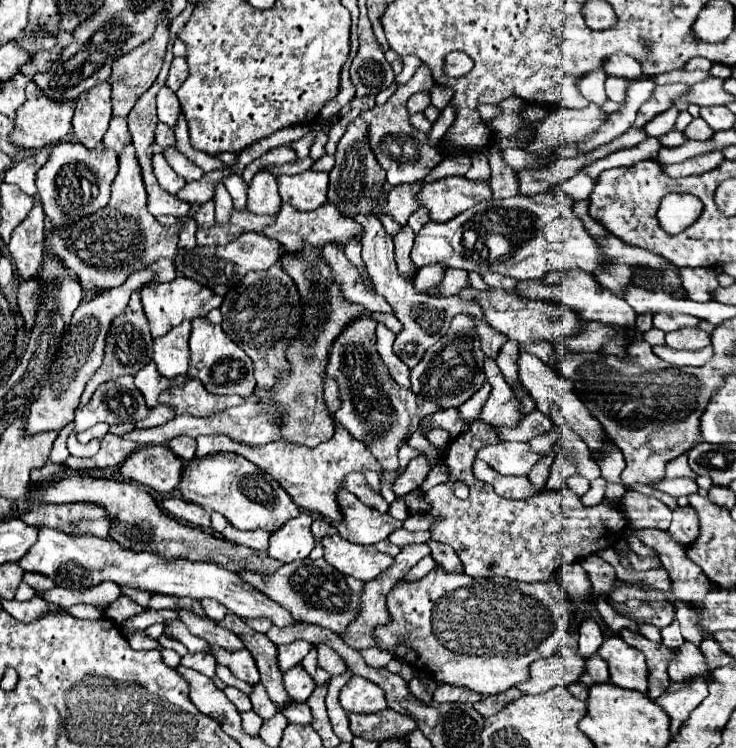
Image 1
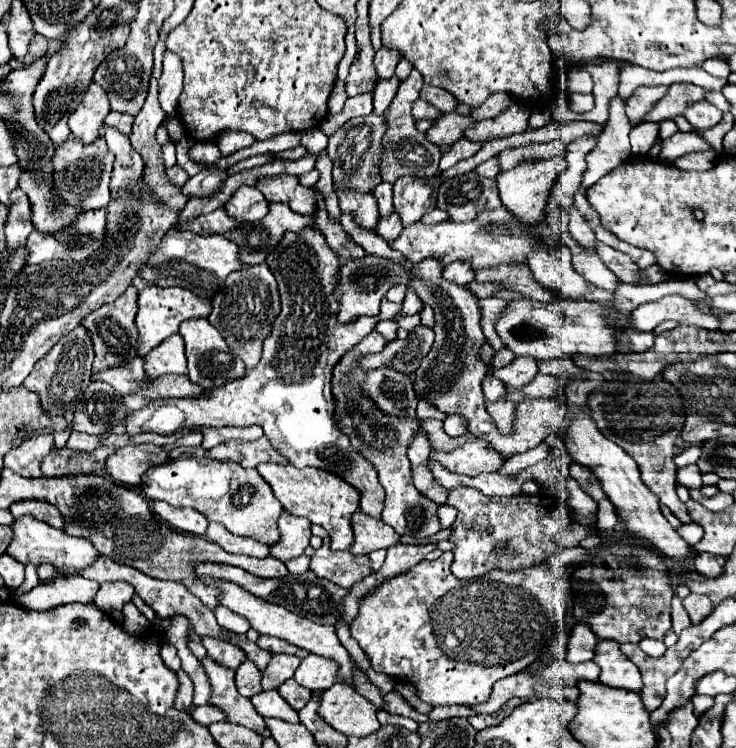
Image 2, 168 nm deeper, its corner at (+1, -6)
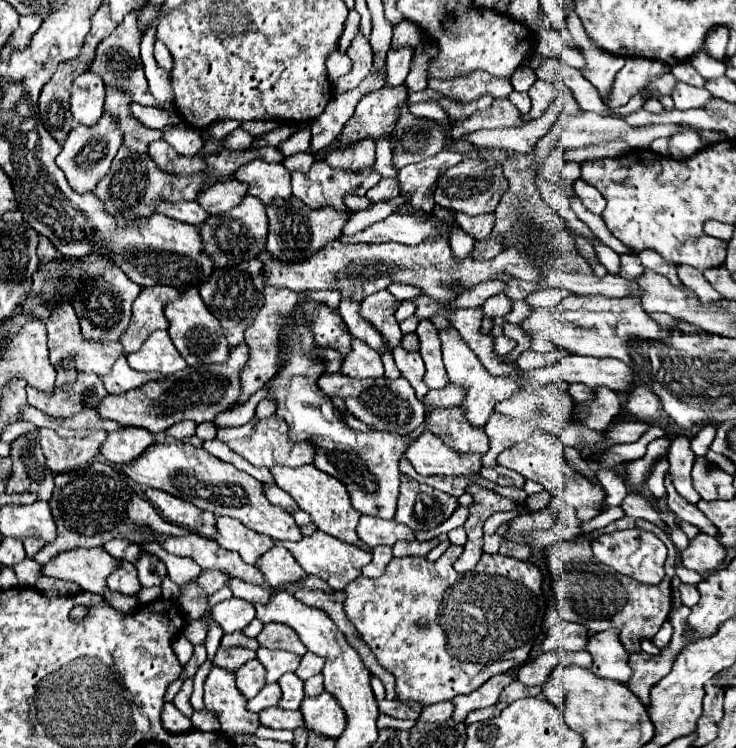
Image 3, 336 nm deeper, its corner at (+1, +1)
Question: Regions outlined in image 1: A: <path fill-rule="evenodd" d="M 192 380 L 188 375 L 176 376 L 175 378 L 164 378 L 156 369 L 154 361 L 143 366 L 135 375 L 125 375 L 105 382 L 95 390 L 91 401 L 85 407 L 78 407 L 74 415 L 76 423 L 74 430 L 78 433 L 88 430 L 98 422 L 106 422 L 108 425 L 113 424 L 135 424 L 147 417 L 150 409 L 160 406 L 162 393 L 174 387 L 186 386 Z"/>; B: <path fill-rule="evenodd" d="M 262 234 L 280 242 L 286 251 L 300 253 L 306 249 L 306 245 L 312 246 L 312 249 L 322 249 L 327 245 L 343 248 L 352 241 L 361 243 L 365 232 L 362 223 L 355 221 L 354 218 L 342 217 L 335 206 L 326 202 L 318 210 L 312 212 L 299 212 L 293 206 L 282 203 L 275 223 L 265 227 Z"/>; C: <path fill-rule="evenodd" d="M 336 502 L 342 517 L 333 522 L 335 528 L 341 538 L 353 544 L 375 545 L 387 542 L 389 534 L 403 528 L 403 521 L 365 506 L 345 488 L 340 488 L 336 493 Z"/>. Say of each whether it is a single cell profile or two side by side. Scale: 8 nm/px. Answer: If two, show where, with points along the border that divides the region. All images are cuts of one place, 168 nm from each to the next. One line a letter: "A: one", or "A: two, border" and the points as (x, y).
A: two, border (134, 375), (133, 383), (150, 408)
B: one
C: one

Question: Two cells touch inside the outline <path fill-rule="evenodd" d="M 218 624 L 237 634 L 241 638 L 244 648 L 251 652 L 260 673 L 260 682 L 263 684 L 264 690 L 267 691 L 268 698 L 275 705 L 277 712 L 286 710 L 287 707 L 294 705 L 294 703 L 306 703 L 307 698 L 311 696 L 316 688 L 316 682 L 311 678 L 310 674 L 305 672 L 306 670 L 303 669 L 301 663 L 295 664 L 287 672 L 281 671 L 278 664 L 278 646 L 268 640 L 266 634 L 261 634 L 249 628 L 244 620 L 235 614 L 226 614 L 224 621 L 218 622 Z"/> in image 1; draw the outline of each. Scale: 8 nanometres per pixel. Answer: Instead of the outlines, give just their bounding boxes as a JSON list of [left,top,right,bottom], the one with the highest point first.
[[218,613,295,712],[283,663,316,703]]

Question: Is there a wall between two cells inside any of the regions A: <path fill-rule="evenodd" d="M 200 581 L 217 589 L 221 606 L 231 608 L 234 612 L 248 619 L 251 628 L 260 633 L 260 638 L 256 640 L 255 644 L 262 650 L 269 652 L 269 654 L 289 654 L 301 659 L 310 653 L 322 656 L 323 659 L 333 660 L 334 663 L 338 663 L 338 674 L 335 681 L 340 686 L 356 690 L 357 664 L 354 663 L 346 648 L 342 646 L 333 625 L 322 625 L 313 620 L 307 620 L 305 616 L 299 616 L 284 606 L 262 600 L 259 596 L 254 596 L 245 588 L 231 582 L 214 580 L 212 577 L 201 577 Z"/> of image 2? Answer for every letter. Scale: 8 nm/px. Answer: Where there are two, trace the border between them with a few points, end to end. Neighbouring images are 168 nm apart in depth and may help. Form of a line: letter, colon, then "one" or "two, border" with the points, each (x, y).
A: two, border (260, 635), (274, 635), (309, 652)

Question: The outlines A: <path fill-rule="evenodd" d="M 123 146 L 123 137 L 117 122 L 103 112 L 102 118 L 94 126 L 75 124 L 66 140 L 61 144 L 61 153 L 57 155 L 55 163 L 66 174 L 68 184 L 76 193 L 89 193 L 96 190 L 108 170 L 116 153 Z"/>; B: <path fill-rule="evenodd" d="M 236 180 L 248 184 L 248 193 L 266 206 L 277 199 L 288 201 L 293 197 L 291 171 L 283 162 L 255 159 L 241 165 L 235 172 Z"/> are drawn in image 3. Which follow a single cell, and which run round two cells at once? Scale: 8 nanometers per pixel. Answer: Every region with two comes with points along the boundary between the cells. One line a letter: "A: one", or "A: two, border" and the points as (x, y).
A: one
B: one

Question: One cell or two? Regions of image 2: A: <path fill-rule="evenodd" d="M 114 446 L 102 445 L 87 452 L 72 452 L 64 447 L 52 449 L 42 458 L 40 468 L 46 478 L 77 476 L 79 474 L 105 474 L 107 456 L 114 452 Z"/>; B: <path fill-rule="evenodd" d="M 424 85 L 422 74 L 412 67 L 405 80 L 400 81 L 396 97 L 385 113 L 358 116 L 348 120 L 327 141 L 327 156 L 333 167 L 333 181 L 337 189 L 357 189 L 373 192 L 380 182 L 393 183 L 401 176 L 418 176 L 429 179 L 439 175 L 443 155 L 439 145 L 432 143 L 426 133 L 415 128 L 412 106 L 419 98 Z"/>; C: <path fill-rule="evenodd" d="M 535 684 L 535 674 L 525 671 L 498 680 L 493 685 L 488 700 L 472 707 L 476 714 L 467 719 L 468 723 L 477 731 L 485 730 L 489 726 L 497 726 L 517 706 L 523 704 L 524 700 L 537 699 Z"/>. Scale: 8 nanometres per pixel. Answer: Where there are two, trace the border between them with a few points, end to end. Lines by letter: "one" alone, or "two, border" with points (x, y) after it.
A: one
B: two, border (385, 113), (387, 126), (381, 137), (382, 150), (379, 161), (379, 176), (383, 181)
C: two, border (523, 700), (514, 696), (508, 699), (494, 713), (476, 714)

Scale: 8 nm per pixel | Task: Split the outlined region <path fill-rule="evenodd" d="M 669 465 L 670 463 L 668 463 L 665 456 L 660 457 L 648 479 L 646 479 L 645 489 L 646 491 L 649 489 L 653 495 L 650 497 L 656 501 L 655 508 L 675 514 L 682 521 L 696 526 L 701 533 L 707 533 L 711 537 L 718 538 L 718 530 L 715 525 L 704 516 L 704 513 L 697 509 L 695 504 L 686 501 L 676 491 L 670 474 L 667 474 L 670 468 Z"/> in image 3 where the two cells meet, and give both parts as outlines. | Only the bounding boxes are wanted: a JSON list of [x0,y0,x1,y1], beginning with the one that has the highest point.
[[645,456,673,514],[663,474,718,538]]

